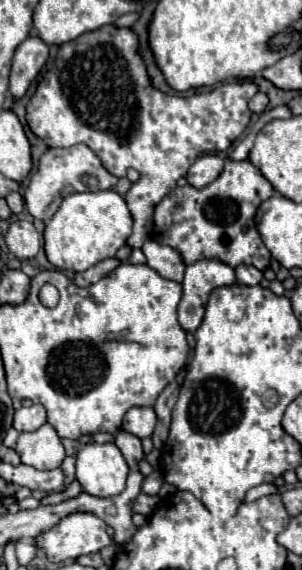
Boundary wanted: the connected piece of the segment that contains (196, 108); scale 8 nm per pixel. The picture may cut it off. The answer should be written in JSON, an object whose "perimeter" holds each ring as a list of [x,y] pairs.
{"perimeter":[[[103,25],[97,31],[61,45],[53,63],[55,67],[43,75],[35,95],[27,103],[27,123],[49,147],[73,147],[77,143],[89,145],[105,169],[115,177],[123,177],[129,167],[139,171],[141,177],[124,196],[133,217],[133,233],[127,239],[127,245],[133,249],[141,247],[151,237],[155,206],[175,189],[181,177],[187,175],[193,161],[203,153],[223,153],[245,131],[253,115],[247,103],[259,91],[253,81],[235,81],[221,83],[213,91],[193,93],[189,97],[161,93],[151,85],[147,67],[139,55],[137,35],[129,27],[117,25]]]}

